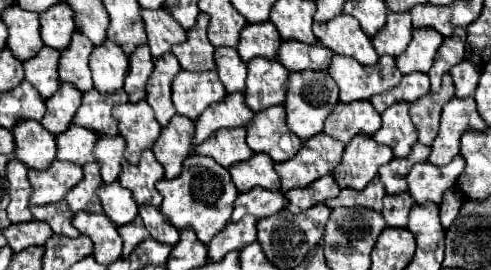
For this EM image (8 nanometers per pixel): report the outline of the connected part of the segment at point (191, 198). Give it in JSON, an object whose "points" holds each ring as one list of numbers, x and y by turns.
{"points":[[189,156,189,160,185,160,183,164,181,176,177,176,175,180,157,182,157,190,163,196,161,214,171,222,171,226,175,226,177,230,193,228,203,244,209,244,211,238,221,232,231,220,233,204,237,198,237,188,231,182,227,168,221,168,207,156]]}

